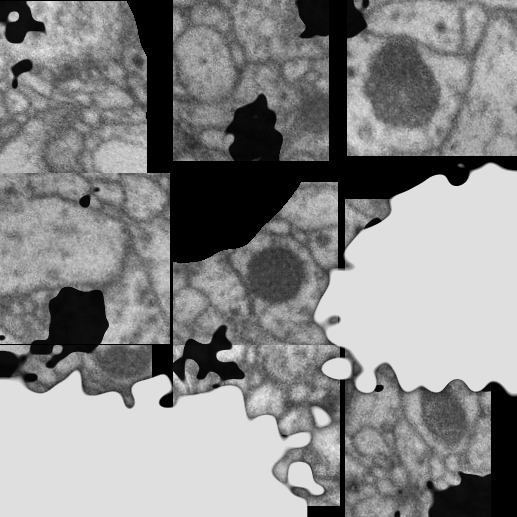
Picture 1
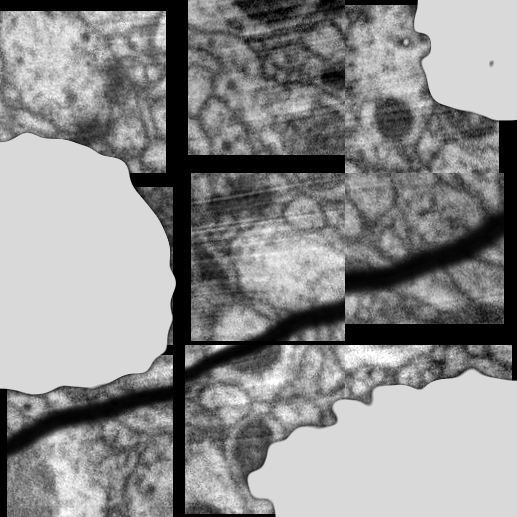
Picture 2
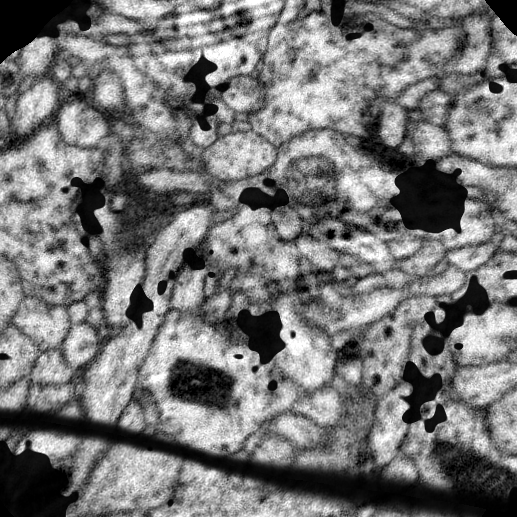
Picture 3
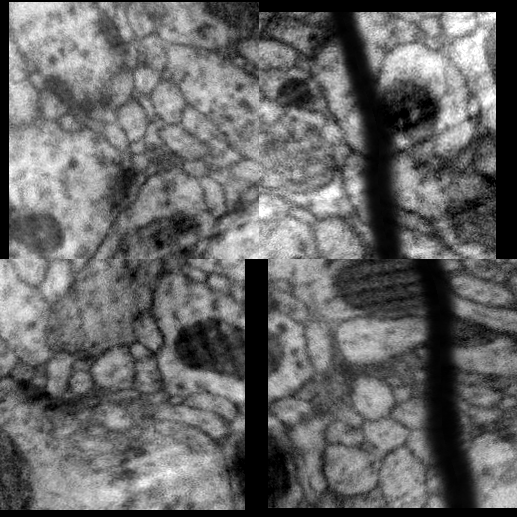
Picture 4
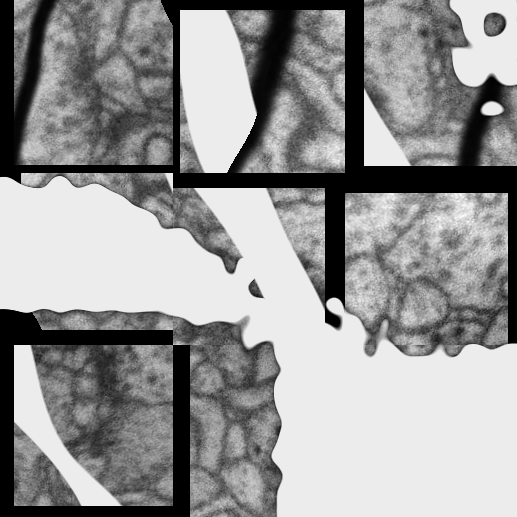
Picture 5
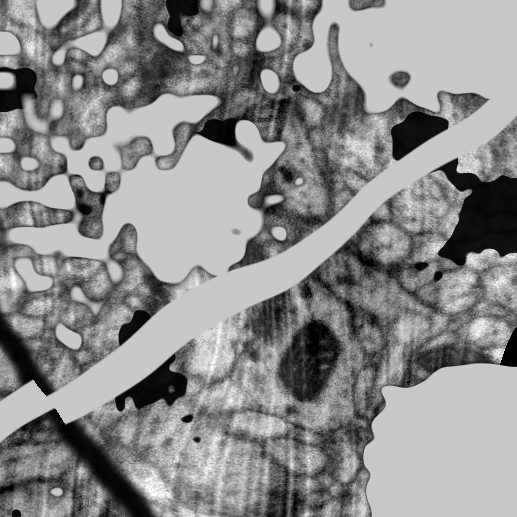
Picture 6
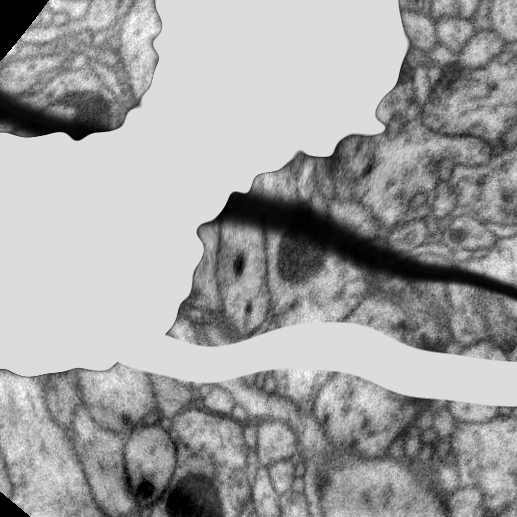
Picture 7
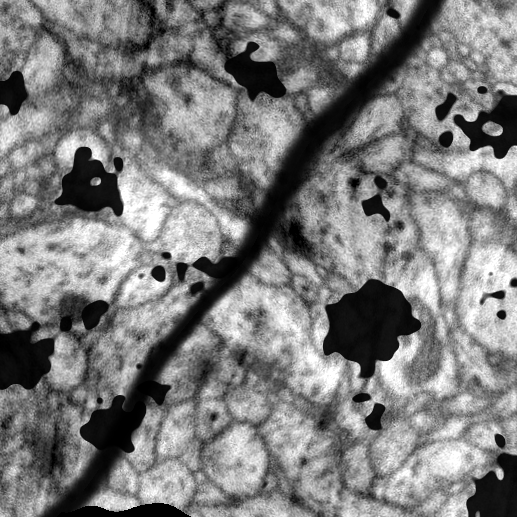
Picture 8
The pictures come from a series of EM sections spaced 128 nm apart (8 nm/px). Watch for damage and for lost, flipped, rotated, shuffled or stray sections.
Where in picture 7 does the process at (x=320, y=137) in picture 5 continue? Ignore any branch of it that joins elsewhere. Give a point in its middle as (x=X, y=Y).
(x=466, y=507)

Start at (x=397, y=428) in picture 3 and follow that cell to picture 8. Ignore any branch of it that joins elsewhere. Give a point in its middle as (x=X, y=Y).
(x=412, y=347)

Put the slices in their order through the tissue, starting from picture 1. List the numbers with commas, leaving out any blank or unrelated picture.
1, 7, 8, 5, 3, 6, 4, 2

